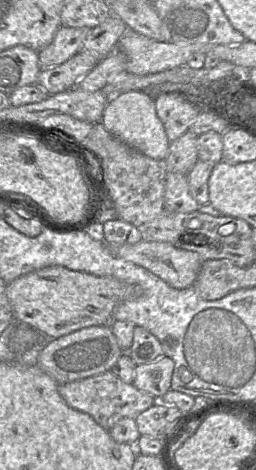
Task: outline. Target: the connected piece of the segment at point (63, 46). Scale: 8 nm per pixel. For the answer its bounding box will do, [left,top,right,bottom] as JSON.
[38,25,90,68]

